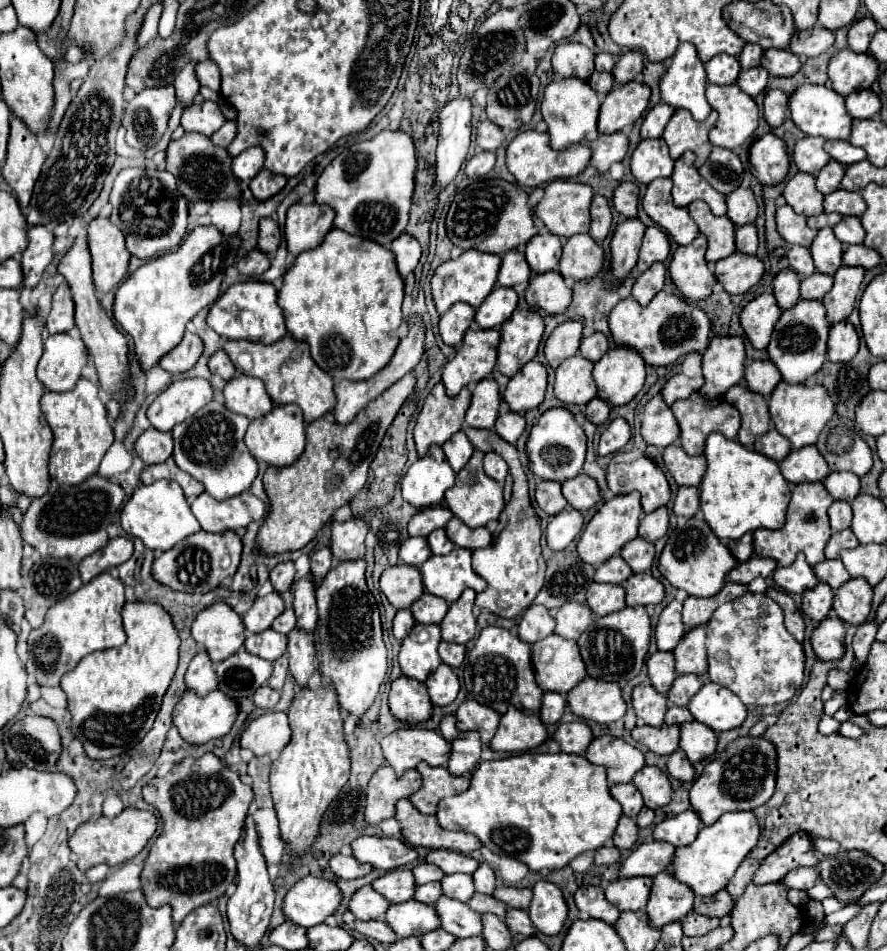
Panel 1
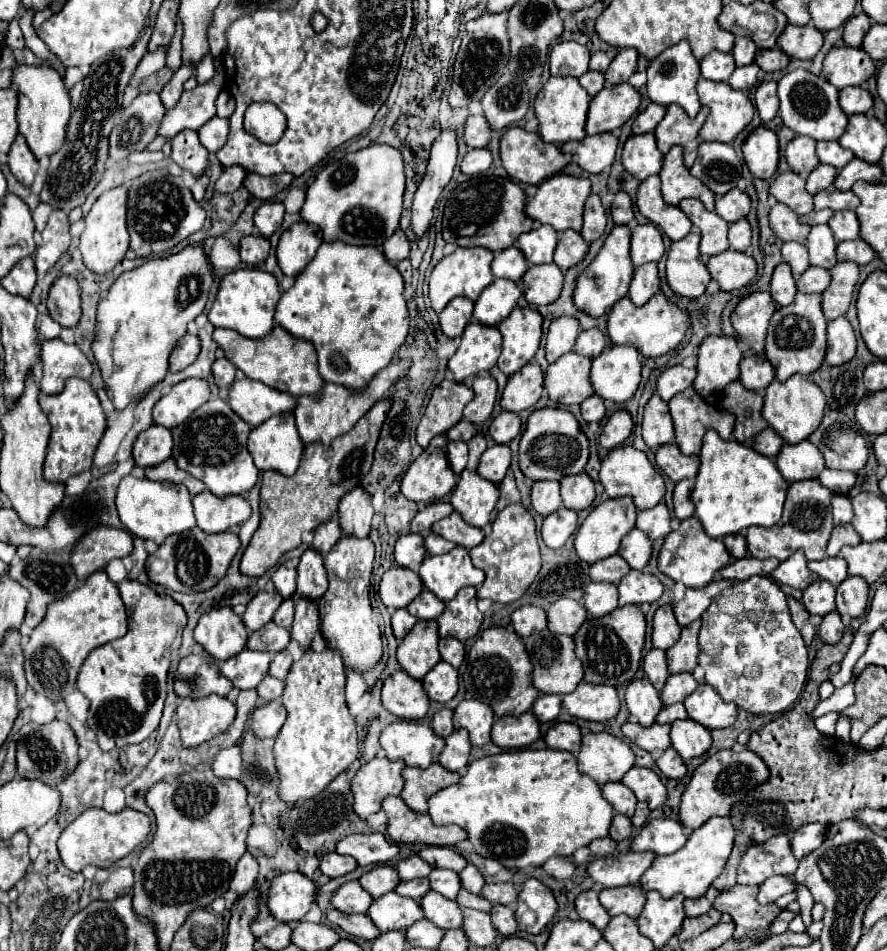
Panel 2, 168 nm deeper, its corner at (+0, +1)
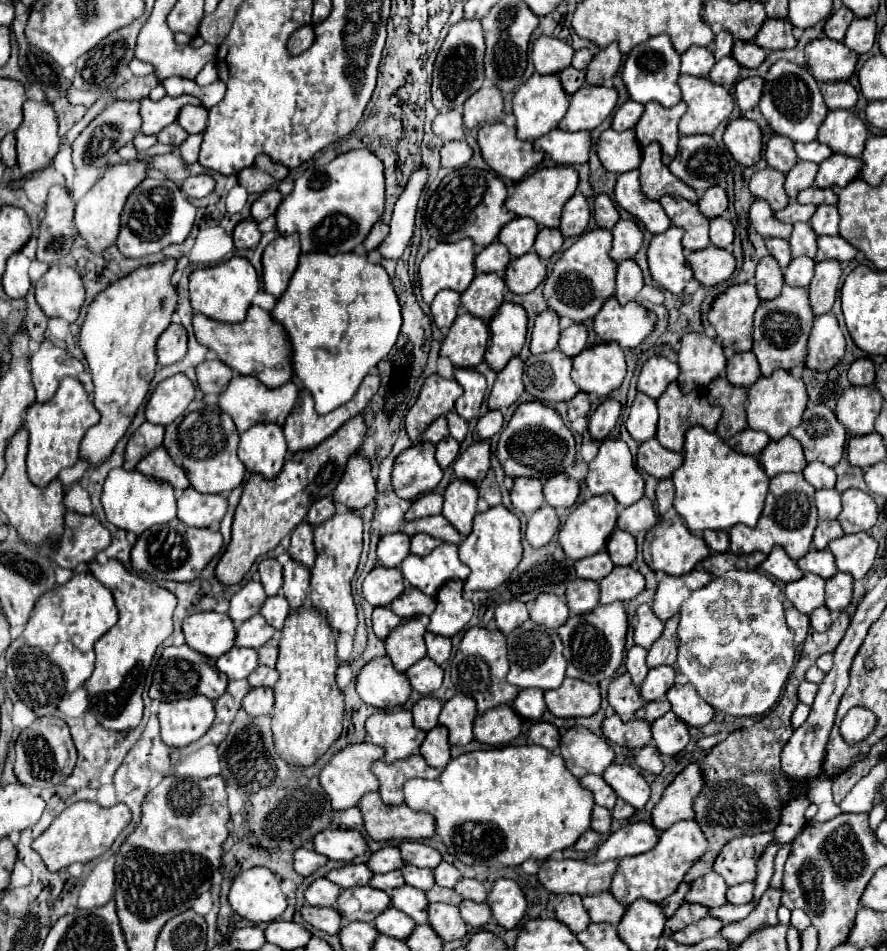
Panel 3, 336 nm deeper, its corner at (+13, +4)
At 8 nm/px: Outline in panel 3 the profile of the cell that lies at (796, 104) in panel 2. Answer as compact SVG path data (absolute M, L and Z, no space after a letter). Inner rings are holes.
M776 61L764 79L764 93L760 99L760 111L764 119L770 123L774 133L786 135L792 141L814 141L818 135L818 127L828 115L828 107L822 99L816 79L800 65L790 61Z

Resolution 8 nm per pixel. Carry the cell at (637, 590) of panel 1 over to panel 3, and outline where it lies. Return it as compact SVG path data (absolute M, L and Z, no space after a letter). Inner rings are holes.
M616 567L604 581L600 581L600 603L608 605L614 601L630 601L642 593L646 581L634 567Z

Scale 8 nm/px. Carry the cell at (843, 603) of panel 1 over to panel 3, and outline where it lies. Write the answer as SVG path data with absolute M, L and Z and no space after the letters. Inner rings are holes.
M836 573L826 581L826 607L830 611L844 611L852 601L852 577Z

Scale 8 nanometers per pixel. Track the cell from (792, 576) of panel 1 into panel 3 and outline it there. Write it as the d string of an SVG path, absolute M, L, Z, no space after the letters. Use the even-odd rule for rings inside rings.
M774 547L772 553L768 555L768 559L760 565L764 573L772 575L774 579L778 581L784 581L784 583L790 583L790 581L798 581L804 573L798 569L796 561L790 559L790 555L780 549L780 547Z

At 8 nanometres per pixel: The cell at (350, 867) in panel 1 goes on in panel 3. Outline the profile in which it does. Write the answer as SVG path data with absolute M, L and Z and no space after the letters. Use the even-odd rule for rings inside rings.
M298 849L294 853L294 869L300 875L312 875L316 869L324 867L328 863L328 857L312 851L312 849Z

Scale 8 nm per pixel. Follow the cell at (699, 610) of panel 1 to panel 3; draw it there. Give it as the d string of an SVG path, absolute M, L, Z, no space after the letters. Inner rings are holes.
M664 577L664 581L658 585L658 591L654 595L654 613L668 621L676 613L680 613L680 605L684 599L690 597L690 589L684 585L682 577Z

